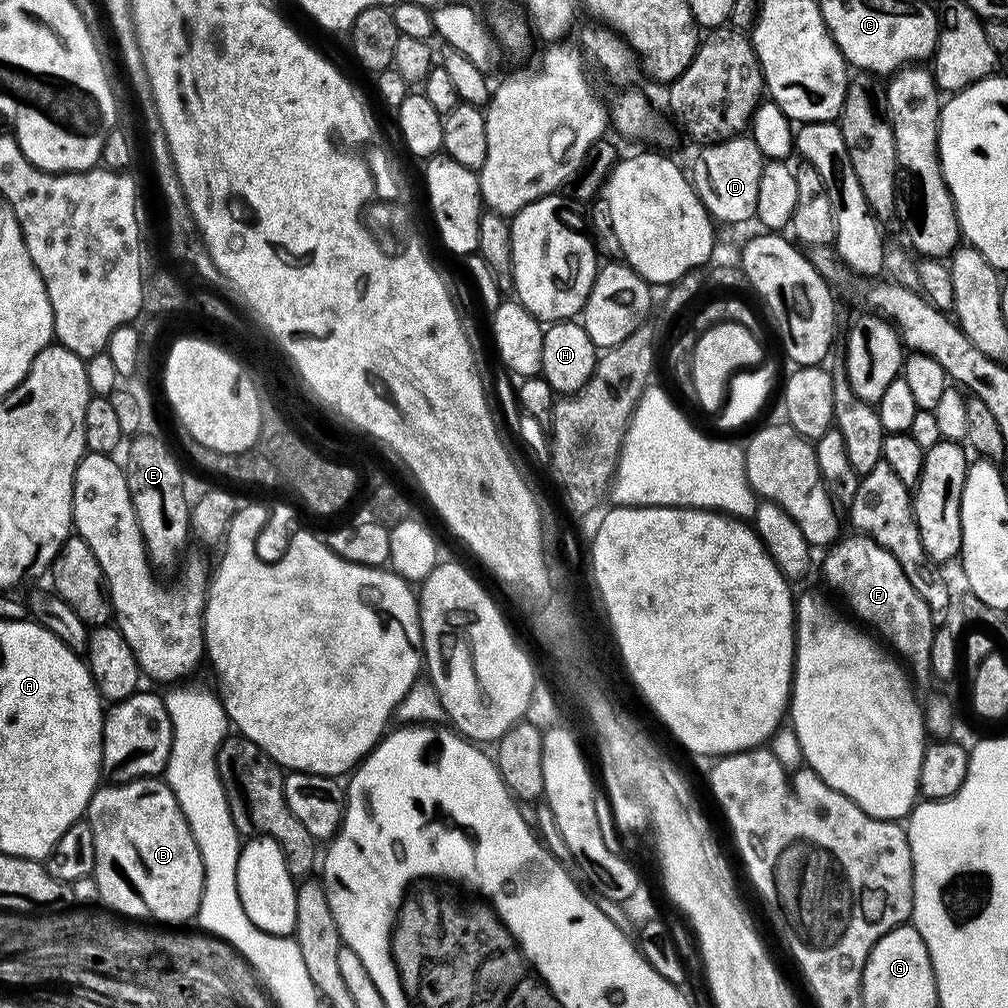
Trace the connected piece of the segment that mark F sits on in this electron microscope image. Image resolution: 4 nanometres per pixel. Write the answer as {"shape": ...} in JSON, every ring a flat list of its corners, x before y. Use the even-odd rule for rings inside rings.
{"shape":[[852,534,849,540,841,539,823,556,825,582,838,595,844,596,845,602,856,611,855,619,865,620,860,622,869,629,877,628,892,643,891,651,907,665,913,677,927,677,932,671,930,650,936,637,932,624,934,613,926,606,922,594,910,586,910,578,906,578,906,570,898,566,898,558,863,534]]}

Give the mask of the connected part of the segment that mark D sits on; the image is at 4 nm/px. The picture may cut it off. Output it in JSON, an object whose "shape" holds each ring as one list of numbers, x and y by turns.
{"shape":[[751,135,730,136,717,144,701,147,699,151,696,161,692,164,692,170,690,169,690,181,712,220,720,224,755,221,758,178,762,178,766,157,760,153,760,147,752,141]]}

